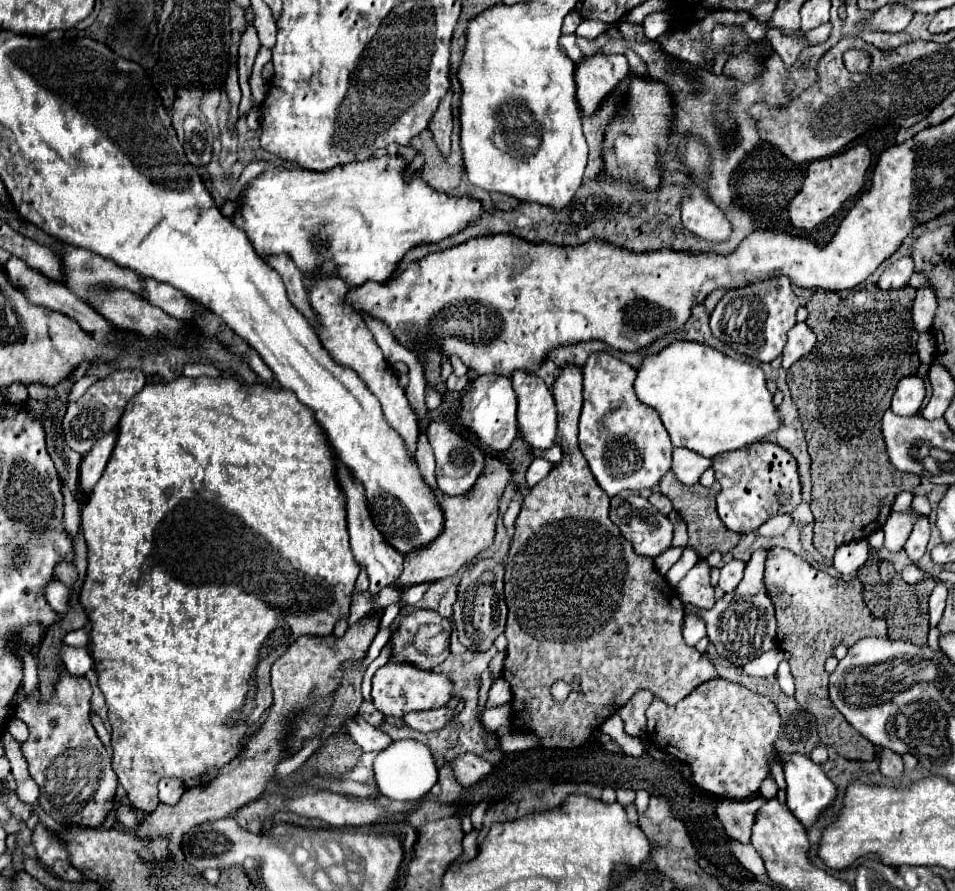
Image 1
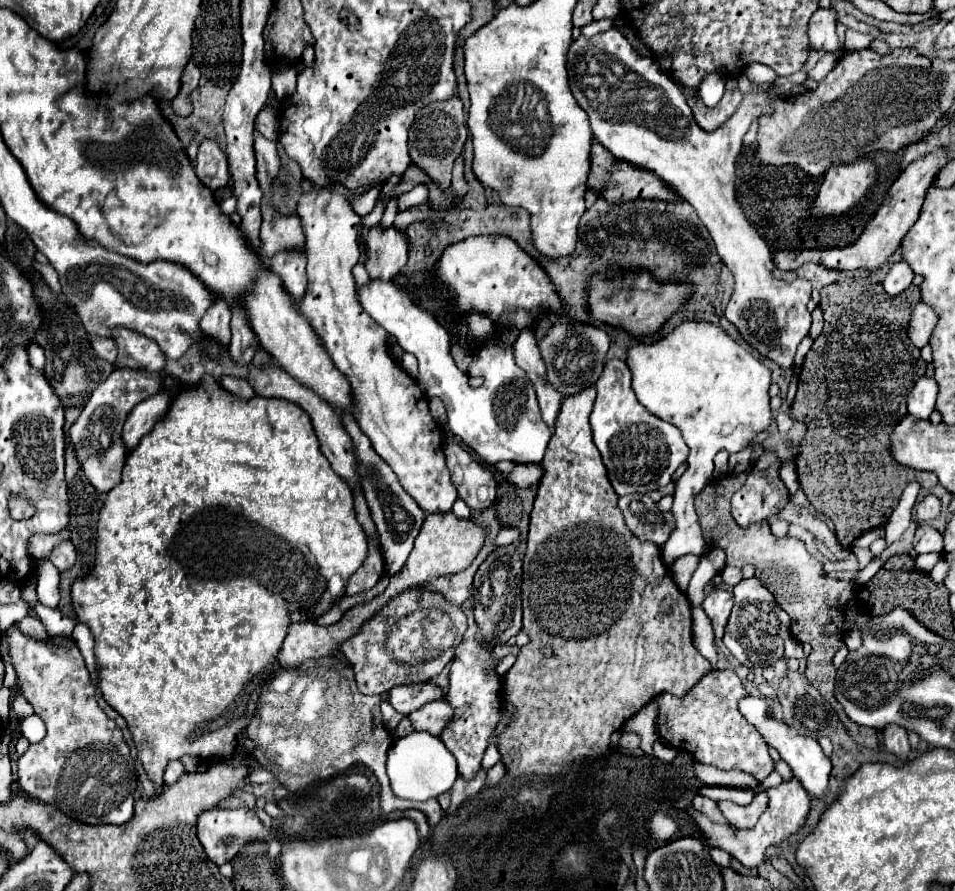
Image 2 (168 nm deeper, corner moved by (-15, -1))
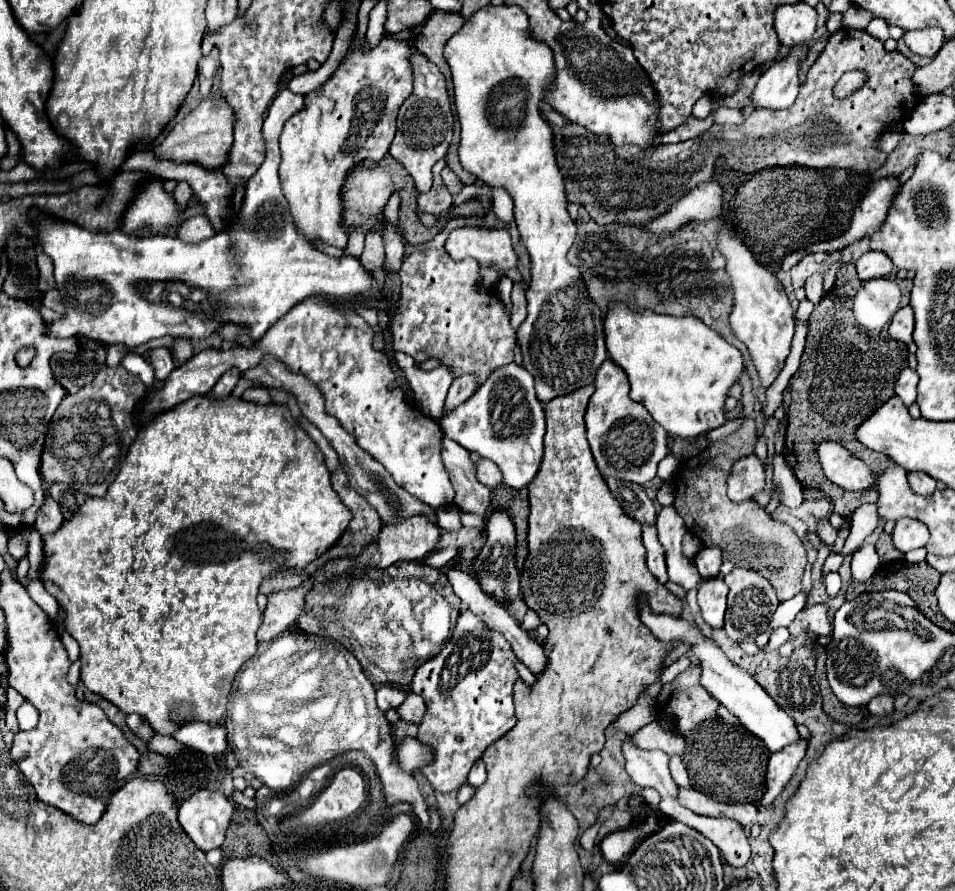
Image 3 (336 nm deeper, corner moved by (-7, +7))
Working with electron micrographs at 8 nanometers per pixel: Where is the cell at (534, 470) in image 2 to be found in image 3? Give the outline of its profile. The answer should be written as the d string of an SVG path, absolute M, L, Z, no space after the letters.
M479 459L475 463L475 471L477 471L477 479L479 483L483 483L489 489L495 489L501 483L501 471L497 469L495 463L491 463L489 459Z

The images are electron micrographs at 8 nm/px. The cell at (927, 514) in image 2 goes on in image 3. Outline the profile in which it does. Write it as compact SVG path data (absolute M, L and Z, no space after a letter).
M907 473L909 485L919 495L931 495L935 491L935 479L931 479L927 473Z

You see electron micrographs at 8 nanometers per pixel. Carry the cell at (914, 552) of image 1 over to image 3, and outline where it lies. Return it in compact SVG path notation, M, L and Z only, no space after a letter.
M899 519L895 523L891 537L893 537L893 545L901 553L907 553L907 551L925 547L925 543L929 539L929 529L923 523L919 523L917 519Z

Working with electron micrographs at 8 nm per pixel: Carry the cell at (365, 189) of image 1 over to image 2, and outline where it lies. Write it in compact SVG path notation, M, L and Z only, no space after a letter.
M381 223L373 225L373 227L363 227L361 229L361 239L363 239L363 245L361 245L361 255L363 255L363 263L369 271L369 277L371 279L381 279L381 281L393 281L395 275L401 273L401 269L405 267L407 259L409 259L409 237L403 229L397 229L397 227L383 227Z

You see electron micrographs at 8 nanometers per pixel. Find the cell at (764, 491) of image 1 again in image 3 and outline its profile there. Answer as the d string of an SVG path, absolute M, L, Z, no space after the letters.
M757 455L737 459L727 479L727 495L731 501L753 499L765 487L765 467Z

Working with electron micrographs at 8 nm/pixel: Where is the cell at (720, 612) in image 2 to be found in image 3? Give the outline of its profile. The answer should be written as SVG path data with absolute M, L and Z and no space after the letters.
M721 577L701 581L697 599L699 599L703 619L713 629L723 629L723 615L725 615L725 601L727 601L725 581Z

